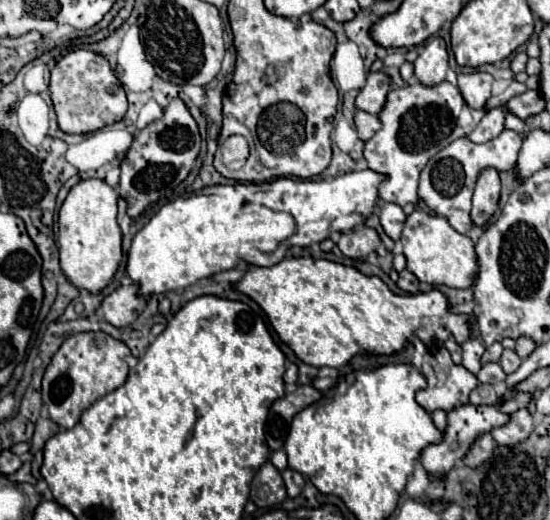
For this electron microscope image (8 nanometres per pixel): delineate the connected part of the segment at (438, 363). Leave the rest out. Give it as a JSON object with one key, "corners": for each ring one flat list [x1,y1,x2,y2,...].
{"corners":[[436,347,432,353,424,355,422,373,428,381,428,387,416,393,416,403,428,413,442,409,452,411,468,403,470,391,478,385,478,379,464,371,462,365,454,365,444,347]]}

